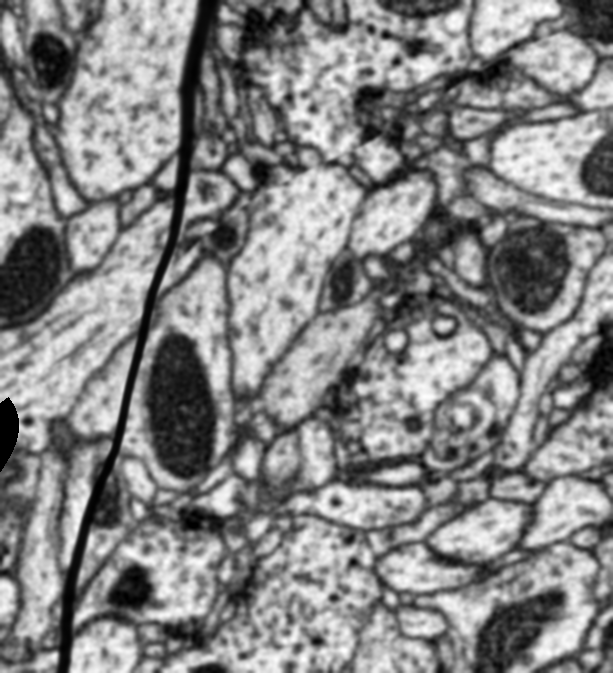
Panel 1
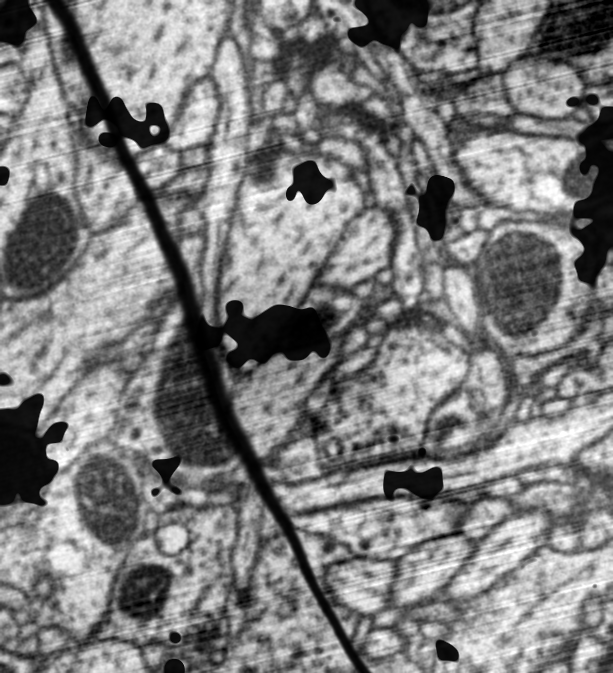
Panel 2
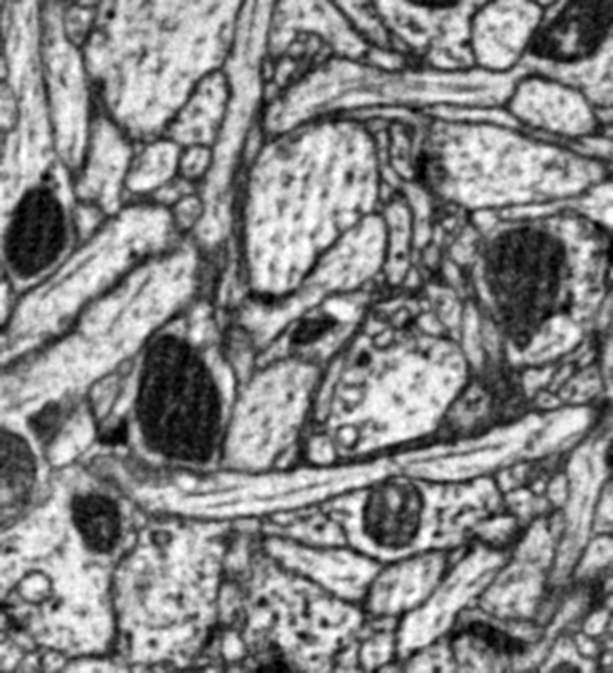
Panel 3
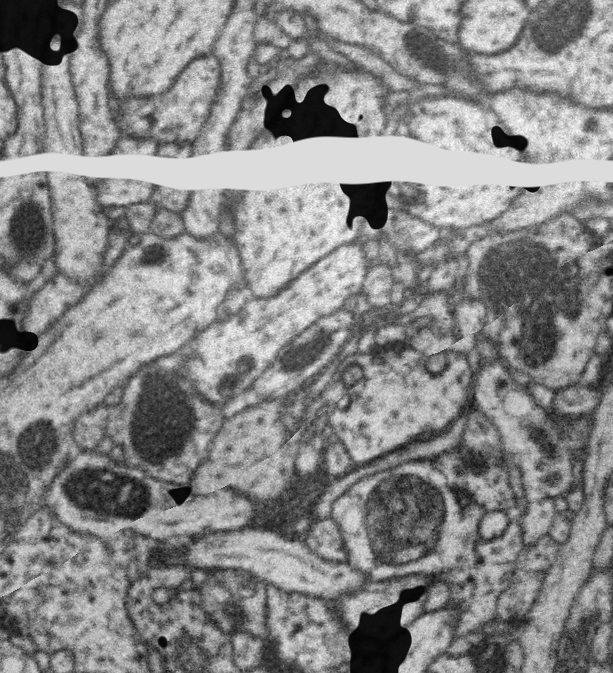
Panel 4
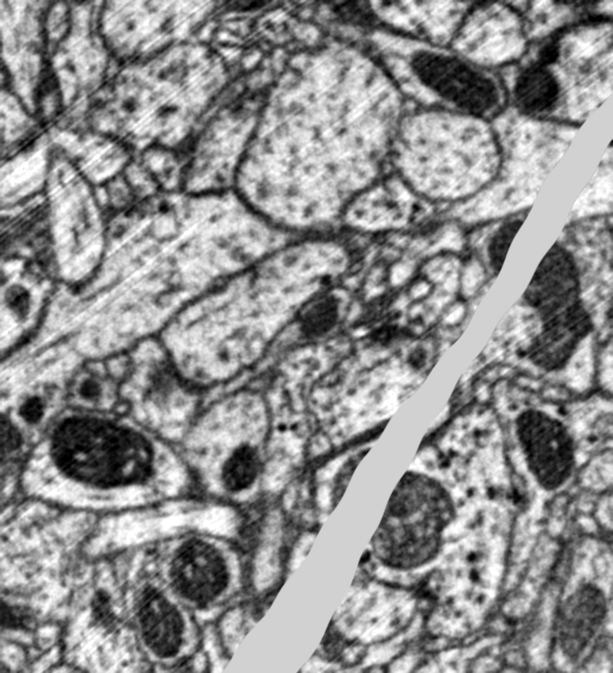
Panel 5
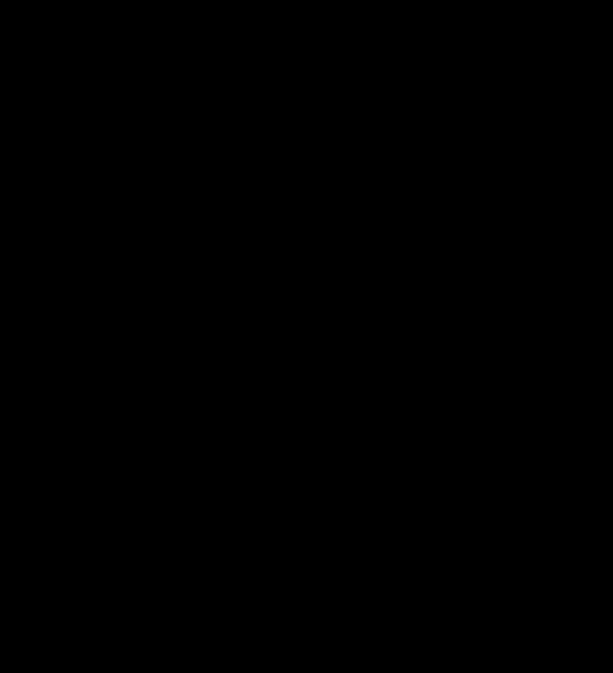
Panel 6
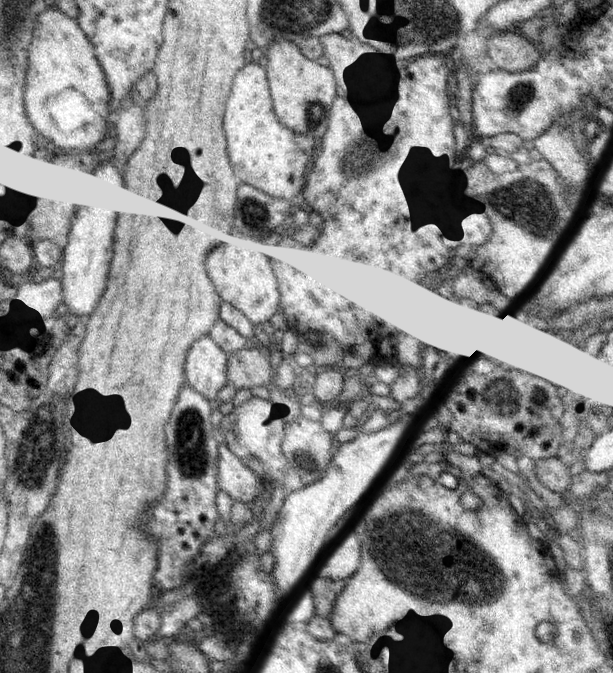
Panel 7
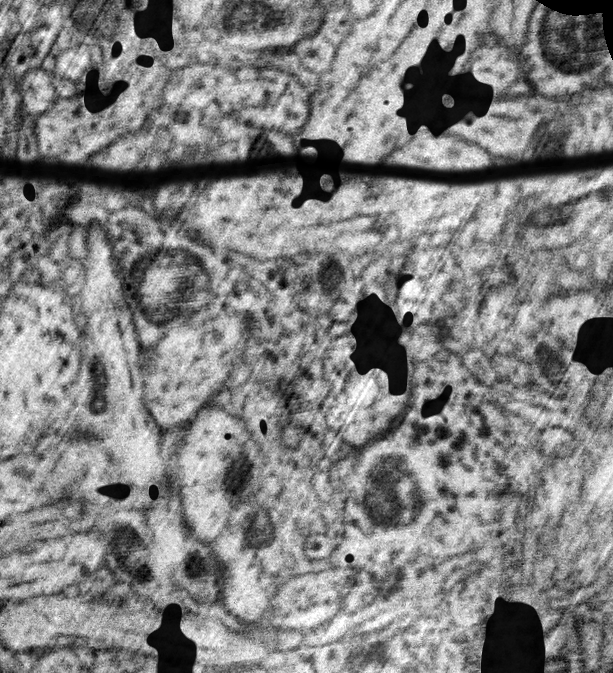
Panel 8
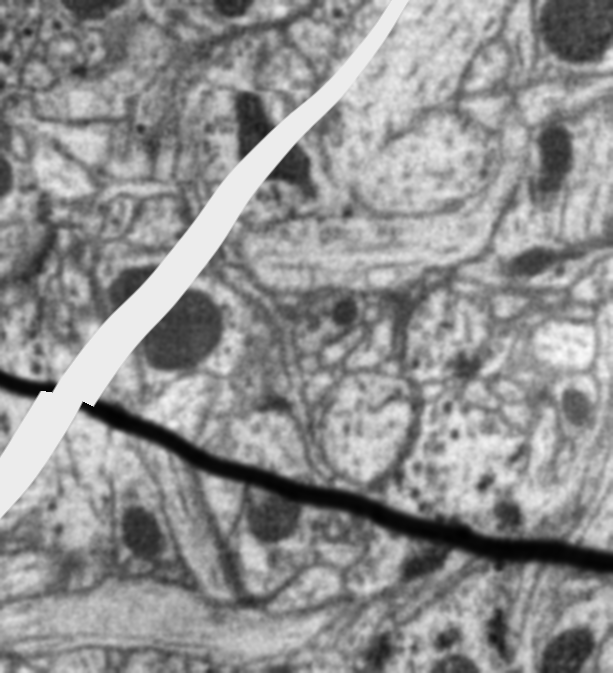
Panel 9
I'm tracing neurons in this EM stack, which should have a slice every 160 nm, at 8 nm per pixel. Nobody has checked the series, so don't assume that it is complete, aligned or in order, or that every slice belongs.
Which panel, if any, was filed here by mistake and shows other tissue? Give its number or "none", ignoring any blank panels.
7

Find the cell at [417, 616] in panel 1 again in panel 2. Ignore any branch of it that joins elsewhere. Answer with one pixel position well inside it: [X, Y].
[381, 643]

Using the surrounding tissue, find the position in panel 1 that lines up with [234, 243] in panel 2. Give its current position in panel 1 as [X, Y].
[253, 223]

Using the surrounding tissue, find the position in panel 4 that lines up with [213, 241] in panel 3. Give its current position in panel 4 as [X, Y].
[203, 263]

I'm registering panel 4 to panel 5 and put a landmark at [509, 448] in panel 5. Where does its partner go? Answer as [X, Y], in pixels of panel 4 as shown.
[508, 451]

